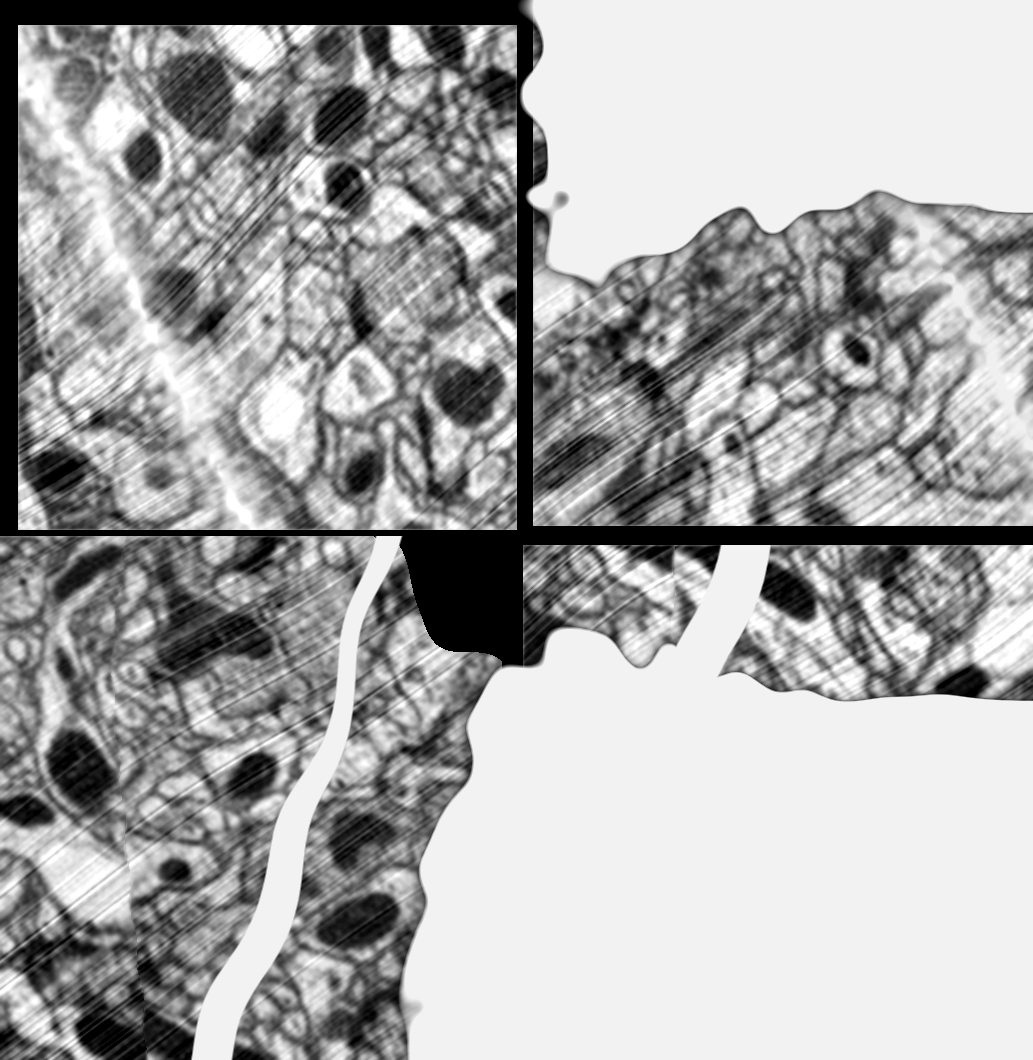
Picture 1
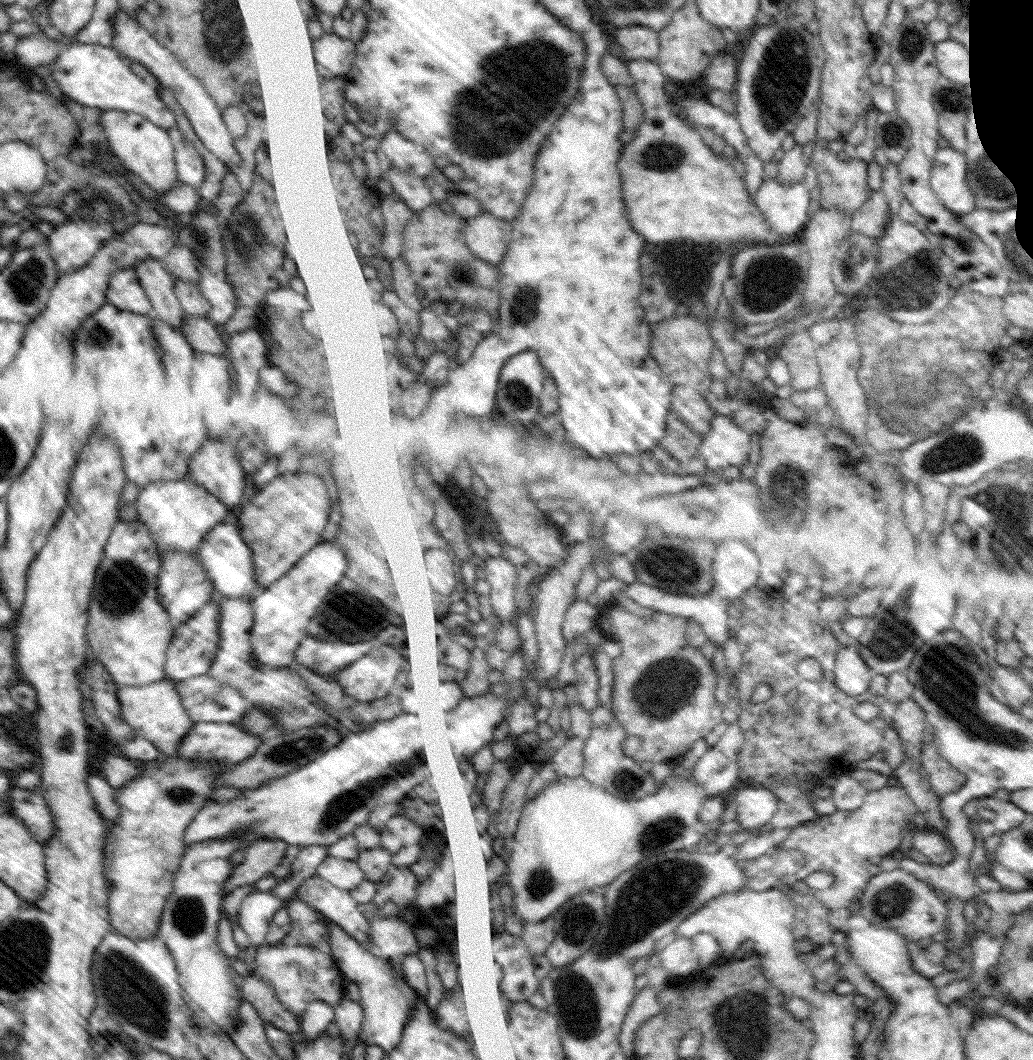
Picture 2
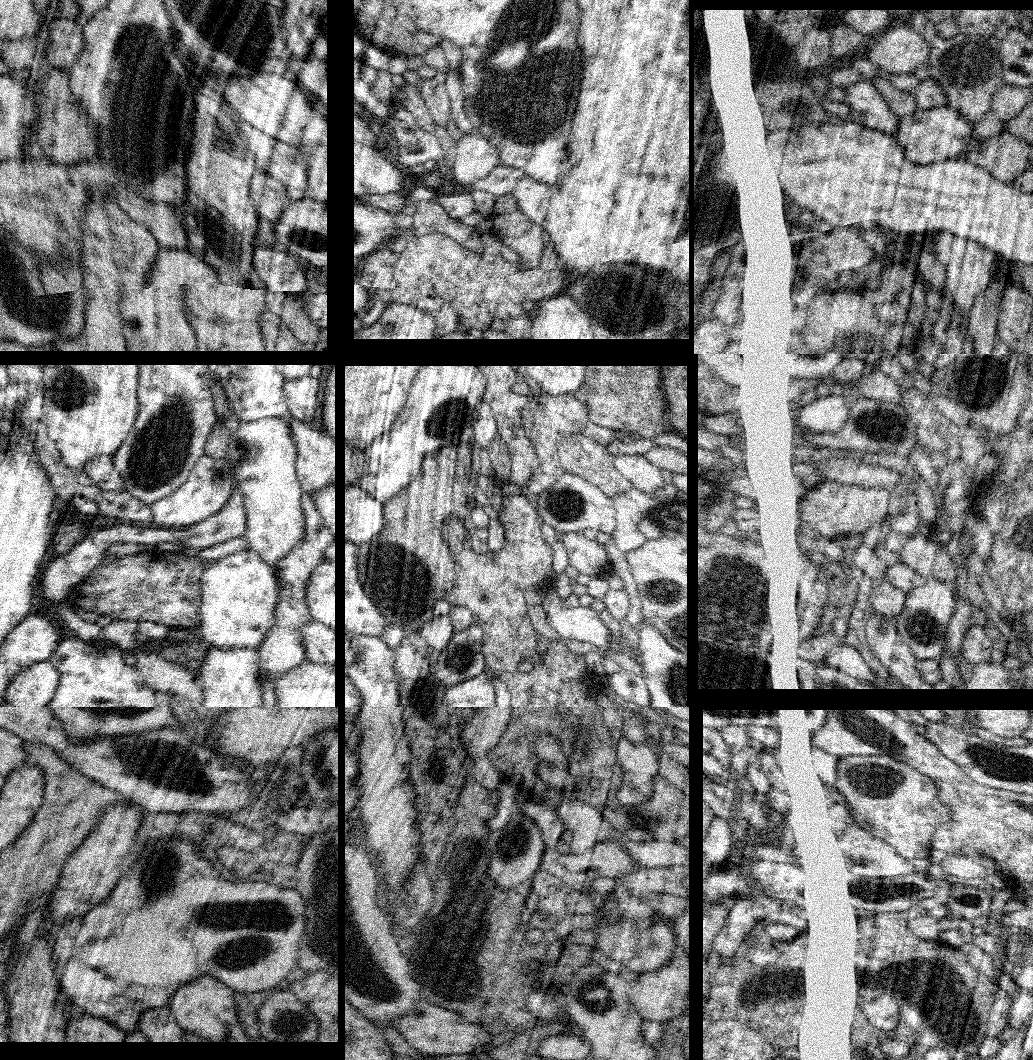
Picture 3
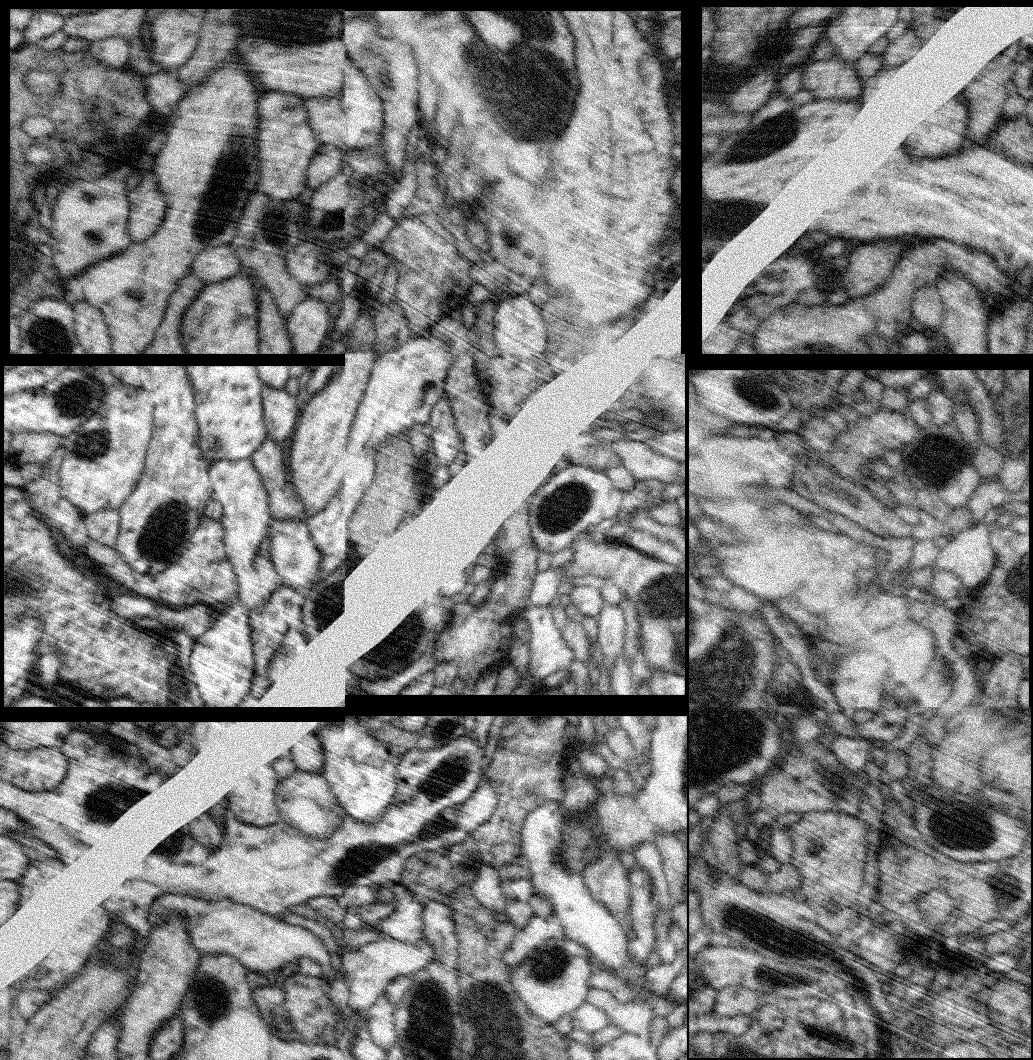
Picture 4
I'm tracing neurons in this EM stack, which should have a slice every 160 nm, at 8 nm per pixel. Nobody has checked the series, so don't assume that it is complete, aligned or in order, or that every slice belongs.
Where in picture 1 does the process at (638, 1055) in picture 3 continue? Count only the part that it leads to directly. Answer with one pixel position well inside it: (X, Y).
(236, 773)

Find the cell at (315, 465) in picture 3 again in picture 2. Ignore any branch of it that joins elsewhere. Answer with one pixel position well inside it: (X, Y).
(218, 466)

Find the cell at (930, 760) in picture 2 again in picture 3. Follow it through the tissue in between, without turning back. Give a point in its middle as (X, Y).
(1001, 716)

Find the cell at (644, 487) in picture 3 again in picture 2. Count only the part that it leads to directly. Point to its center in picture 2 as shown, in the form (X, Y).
(686, 570)

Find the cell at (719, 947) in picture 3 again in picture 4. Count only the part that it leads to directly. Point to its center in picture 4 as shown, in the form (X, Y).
(736, 1000)

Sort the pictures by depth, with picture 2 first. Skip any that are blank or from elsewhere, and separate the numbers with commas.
2, 1, 4, 3

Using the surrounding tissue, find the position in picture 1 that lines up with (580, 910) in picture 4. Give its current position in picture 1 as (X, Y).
(149, 836)

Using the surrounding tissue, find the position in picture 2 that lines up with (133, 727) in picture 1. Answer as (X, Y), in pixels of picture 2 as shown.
(669, 947)

